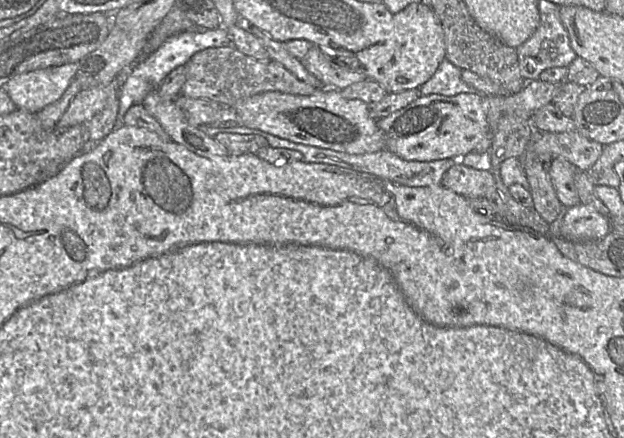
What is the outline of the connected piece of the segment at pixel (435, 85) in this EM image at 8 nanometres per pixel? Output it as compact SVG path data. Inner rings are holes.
M444 59L434 75L420 88L422 95L440 94L454 96L460 93L476 93L461 78L462 70Z

